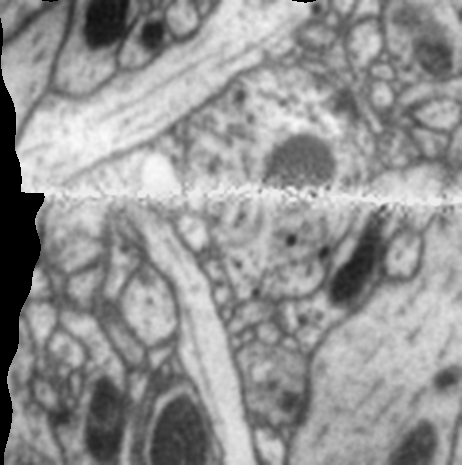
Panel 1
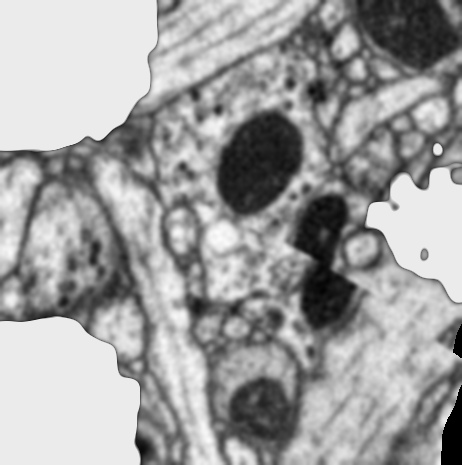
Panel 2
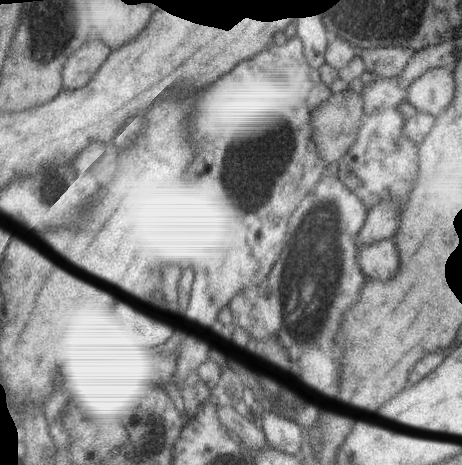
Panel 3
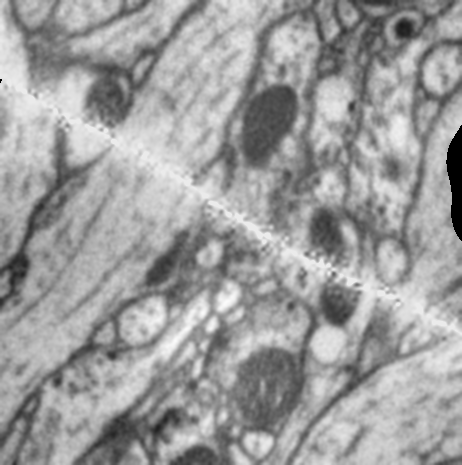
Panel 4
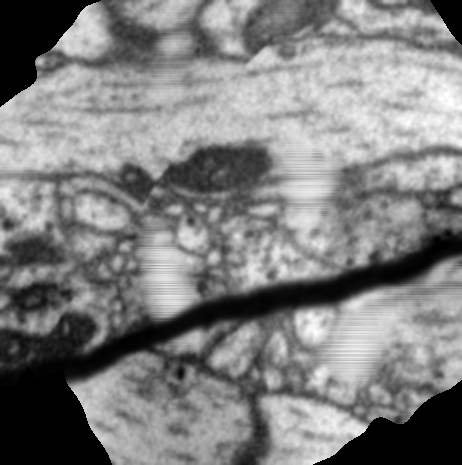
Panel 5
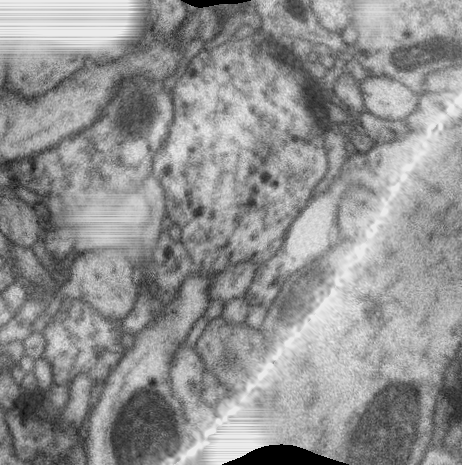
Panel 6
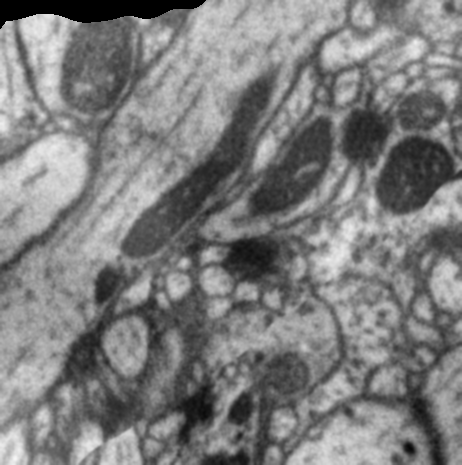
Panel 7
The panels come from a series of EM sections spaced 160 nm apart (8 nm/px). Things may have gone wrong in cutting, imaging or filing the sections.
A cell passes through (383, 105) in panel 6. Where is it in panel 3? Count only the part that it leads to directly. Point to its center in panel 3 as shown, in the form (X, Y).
(433, 92)

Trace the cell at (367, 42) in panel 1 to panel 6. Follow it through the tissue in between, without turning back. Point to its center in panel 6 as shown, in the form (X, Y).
(334, 5)

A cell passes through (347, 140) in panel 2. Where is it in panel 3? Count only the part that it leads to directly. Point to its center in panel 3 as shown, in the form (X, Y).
(336, 122)

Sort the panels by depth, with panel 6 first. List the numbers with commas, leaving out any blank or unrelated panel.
6, 1, 2, 3, 4, 5, 7

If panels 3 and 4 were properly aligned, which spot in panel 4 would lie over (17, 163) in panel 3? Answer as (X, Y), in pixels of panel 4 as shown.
(70, 94)

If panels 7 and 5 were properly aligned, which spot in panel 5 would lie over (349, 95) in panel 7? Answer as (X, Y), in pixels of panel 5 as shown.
(443, 214)

